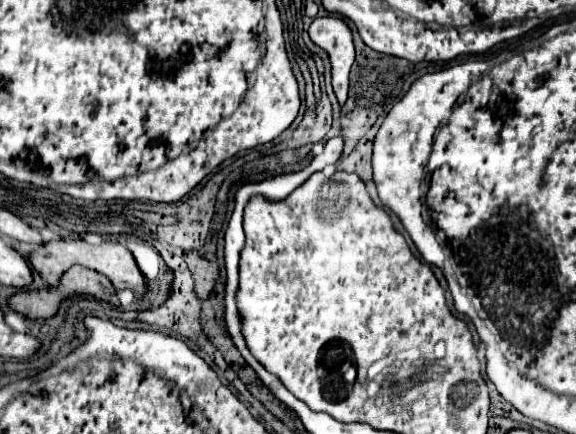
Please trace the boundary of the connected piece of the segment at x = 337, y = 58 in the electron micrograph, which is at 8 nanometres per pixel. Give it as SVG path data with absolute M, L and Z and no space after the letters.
M321 17L321 19L313 19L307 33L311 41L329 55L331 85L339 103L343 105L347 99L347 89L349 89L349 69L355 61L351 31L343 19Z

